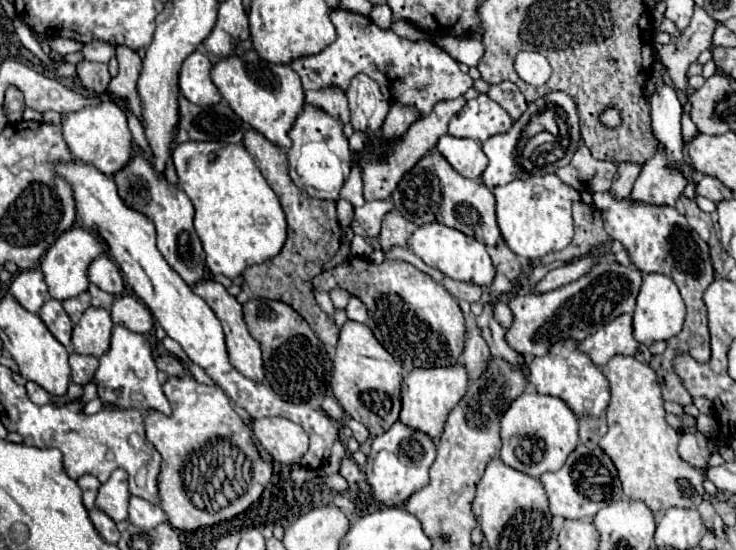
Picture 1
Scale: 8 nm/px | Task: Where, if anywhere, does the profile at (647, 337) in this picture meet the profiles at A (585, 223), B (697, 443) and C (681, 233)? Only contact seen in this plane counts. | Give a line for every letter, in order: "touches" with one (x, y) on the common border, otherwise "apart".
A: apart
B: apart
C: touches (680, 296)

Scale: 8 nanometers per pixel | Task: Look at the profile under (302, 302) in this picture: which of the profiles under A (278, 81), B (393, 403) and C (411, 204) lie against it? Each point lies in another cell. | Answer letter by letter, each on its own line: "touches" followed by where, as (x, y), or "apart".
A: touches (267, 138)
B: touches (338, 337)
C: apart

